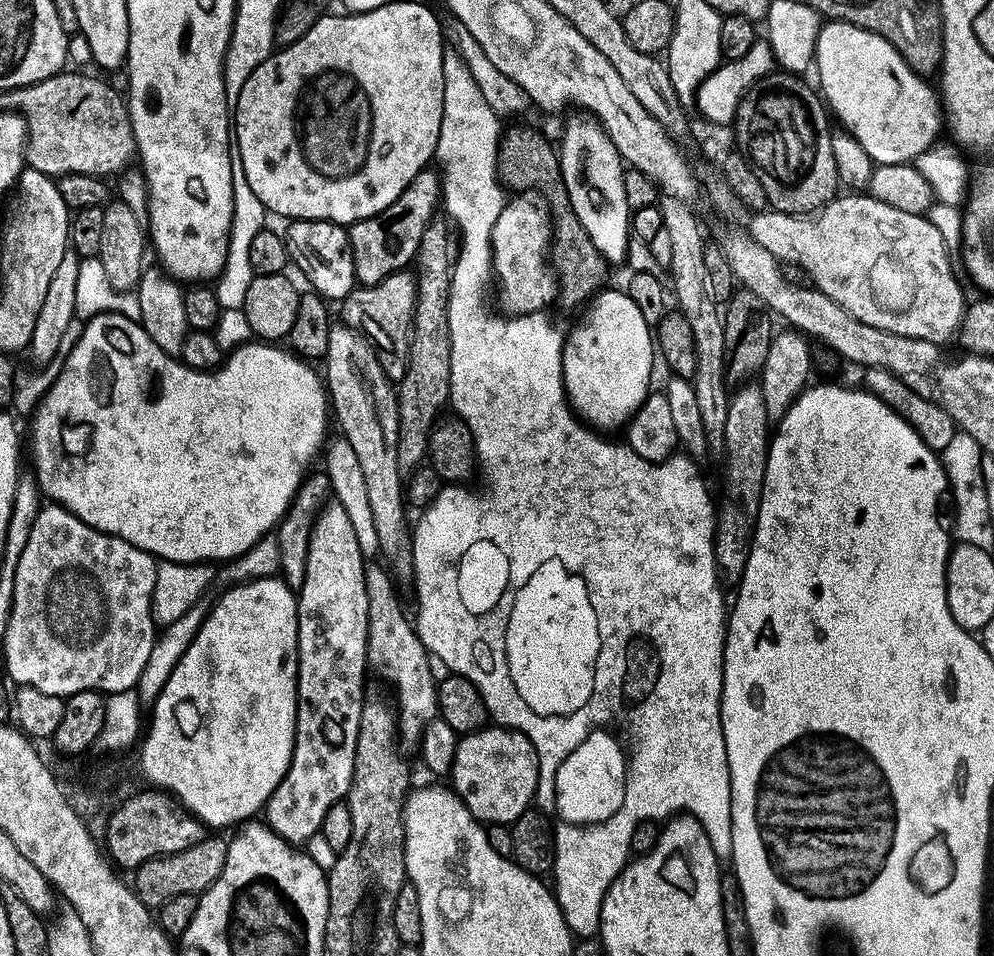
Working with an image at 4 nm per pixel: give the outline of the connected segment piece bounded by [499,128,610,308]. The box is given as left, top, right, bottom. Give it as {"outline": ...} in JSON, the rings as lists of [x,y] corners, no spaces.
{"outline":[[[512,128],[503,133],[500,141],[500,183],[513,193],[539,190],[550,195],[550,211],[554,225],[550,263],[558,277],[558,304],[564,308],[576,308],[587,305],[605,287],[610,265],[598,254],[594,242],[582,230],[578,218],[572,209],[568,191],[561,186],[560,158],[555,147],[548,145],[544,136],[531,132],[528,128]]]}

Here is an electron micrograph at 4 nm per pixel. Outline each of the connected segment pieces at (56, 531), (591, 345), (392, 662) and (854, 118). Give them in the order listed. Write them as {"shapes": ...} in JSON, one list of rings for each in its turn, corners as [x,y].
{"shapes":[[[[59,506],[45,507],[37,521],[34,522],[25,553],[22,554],[21,561],[18,562],[12,617],[10,618],[9,629],[6,630],[2,639],[4,660],[8,663],[9,678],[7,677],[7,679],[13,685],[22,688],[42,690],[42,694],[54,694],[65,698],[83,692],[113,694],[135,689],[142,678],[142,670],[146,670],[146,662],[150,662],[150,654],[154,654],[154,646],[158,639],[158,629],[154,618],[151,616],[157,565],[156,557],[130,546],[130,542],[120,539],[119,536],[107,536],[105,532],[99,532],[90,526],[86,526],[86,522],[79,520],[73,512],[67,512],[66,509]]],[[[609,290],[601,291],[599,295],[587,305],[586,311],[588,311],[588,313],[581,318],[580,328],[574,329],[572,333],[569,331],[564,341],[564,389],[568,392],[568,402],[571,404],[573,412],[576,413],[579,419],[604,434],[612,434],[608,432],[616,432],[619,428],[620,431],[627,429],[628,425],[632,423],[632,418],[636,415],[636,411],[648,401],[648,397],[653,391],[652,371],[656,368],[656,360],[658,364],[658,344],[654,339],[653,325],[646,322],[646,318],[642,315],[642,310],[638,310],[638,305],[635,304],[634,298],[630,298],[627,291],[608,291]]],[[[374,566],[368,568],[368,593],[370,594],[368,666],[390,687],[396,688],[394,704],[398,709],[398,739],[405,749],[416,750],[421,747],[421,740],[428,724],[440,715],[438,676],[432,673],[433,661],[430,659],[430,654],[425,650],[413,621],[404,617],[404,610],[396,598],[392,582],[382,569]]],[[[839,22],[825,23],[821,27],[820,37],[817,42],[814,72],[820,75],[818,88],[822,93],[823,99],[826,101],[827,107],[830,109],[831,115],[835,119],[837,116],[844,123],[841,124],[843,131],[851,134],[862,146],[862,150],[866,150],[866,154],[870,154],[870,158],[876,161],[877,165],[915,162],[924,151],[937,143],[936,135],[940,132],[940,124],[942,128],[941,101],[939,99],[932,100],[932,92],[928,89],[929,81],[925,77],[919,76],[914,70],[910,70],[910,66],[898,54],[898,50],[894,50],[894,46],[890,46],[890,42],[886,42],[880,36],[870,34],[865,28],[856,28],[852,24],[842,24]]]]}

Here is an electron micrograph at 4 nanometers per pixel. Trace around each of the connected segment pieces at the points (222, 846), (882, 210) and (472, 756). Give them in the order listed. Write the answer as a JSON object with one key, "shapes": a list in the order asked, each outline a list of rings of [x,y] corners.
{"shapes":[[[[206,838],[201,844],[196,844],[182,854],[174,854],[146,862],[135,873],[134,891],[136,895],[149,910],[163,909],[165,906],[171,905],[168,903],[178,899],[179,896],[199,897],[209,888],[213,888],[224,872],[228,861],[228,845],[227,839],[212,840],[212,838]]],[[[869,194],[844,195],[811,216],[787,216],[775,210],[753,215],[751,217],[752,225],[747,225],[746,231],[754,238],[754,242],[758,246],[762,246],[762,250],[768,250],[770,254],[774,254],[774,258],[780,261],[781,265],[796,264],[806,270],[811,283],[819,288],[822,294],[826,294],[831,300],[838,302],[838,306],[842,306],[842,310],[846,310],[854,318],[858,318],[858,322],[866,322],[866,326],[874,326],[874,330],[886,330],[890,334],[898,334],[902,338],[914,338],[937,346],[944,346],[947,340],[954,339],[956,331],[960,328],[960,323],[964,320],[964,292],[960,289],[960,280],[956,277],[955,270],[952,269],[952,260],[948,257],[950,249],[943,241],[942,234],[931,224],[927,215],[915,216],[905,211],[896,210],[893,206],[876,201]]],[[[489,726],[459,741],[450,784],[481,824],[511,826],[533,807],[540,785],[540,759],[526,734]]]]}

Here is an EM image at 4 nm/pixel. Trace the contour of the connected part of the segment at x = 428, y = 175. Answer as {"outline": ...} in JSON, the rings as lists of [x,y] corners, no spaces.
{"outline":[[[432,171],[420,172],[418,178],[414,178],[410,187],[398,198],[398,202],[394,202],[394,206],[382,210],[382,214],[374,218],[359,220],[357,224],[351,225],[356,279],[363,287],[369,288],[386,278],[397,276],[420,253],[422,238],[432,221],[437,219],[438,209],[442,204],[442,176],[439,171]]]}

